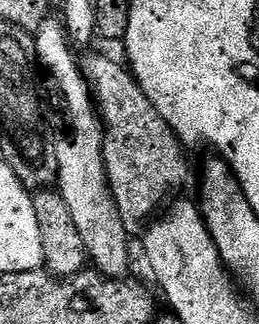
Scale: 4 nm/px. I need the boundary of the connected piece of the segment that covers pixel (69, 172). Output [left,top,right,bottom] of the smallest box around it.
[34,21,131,279]

